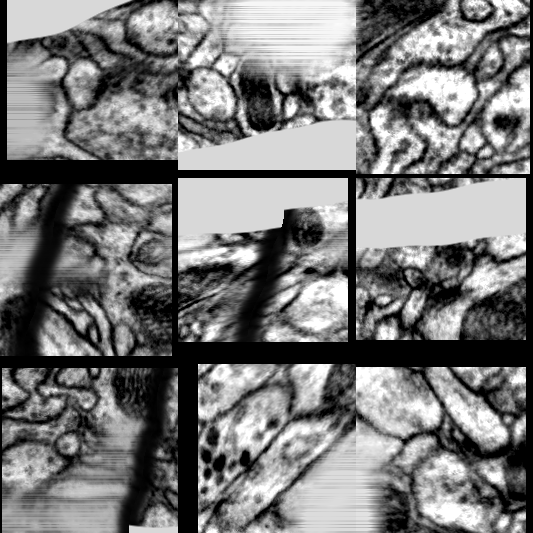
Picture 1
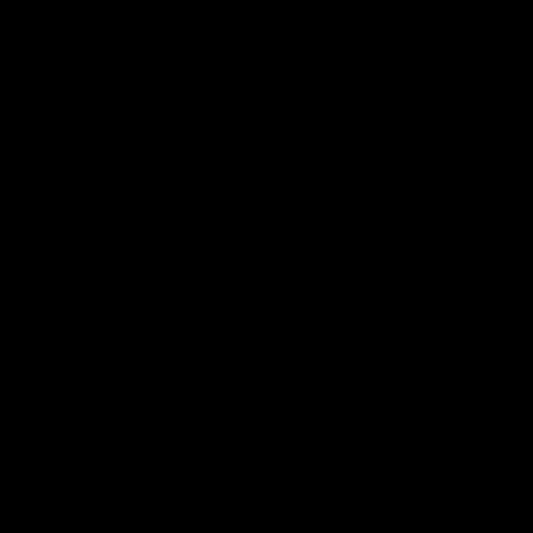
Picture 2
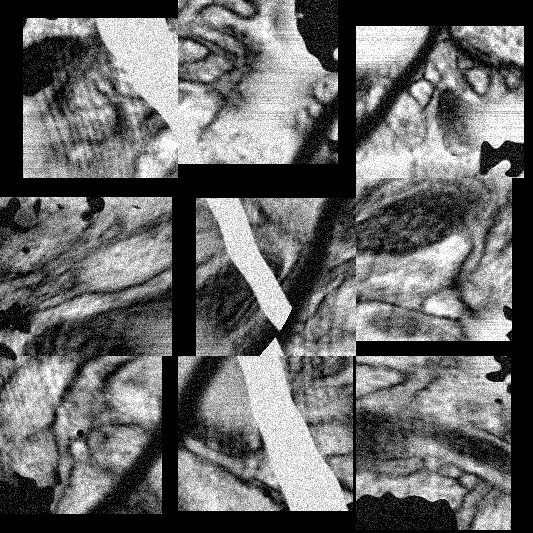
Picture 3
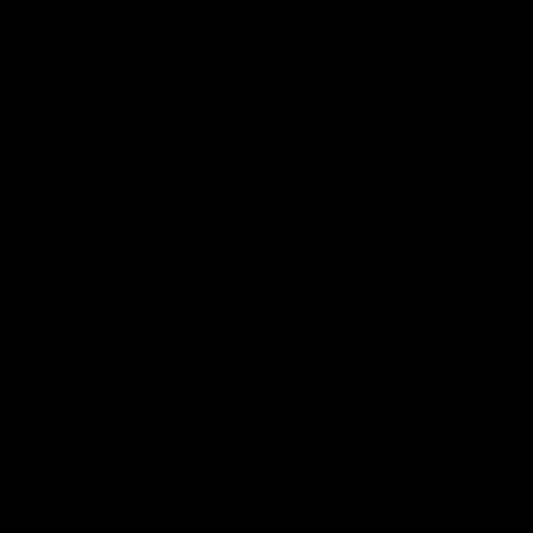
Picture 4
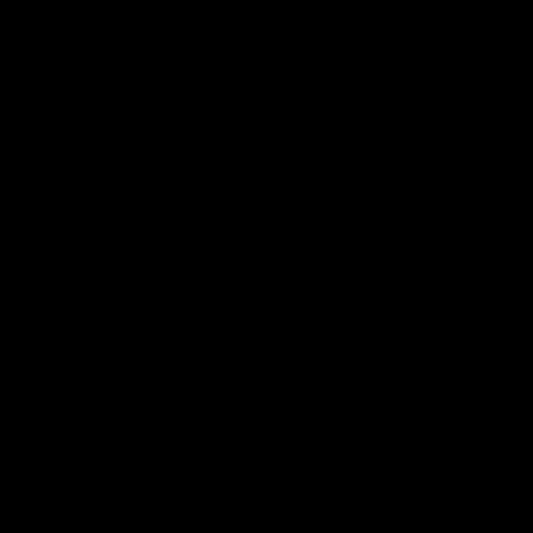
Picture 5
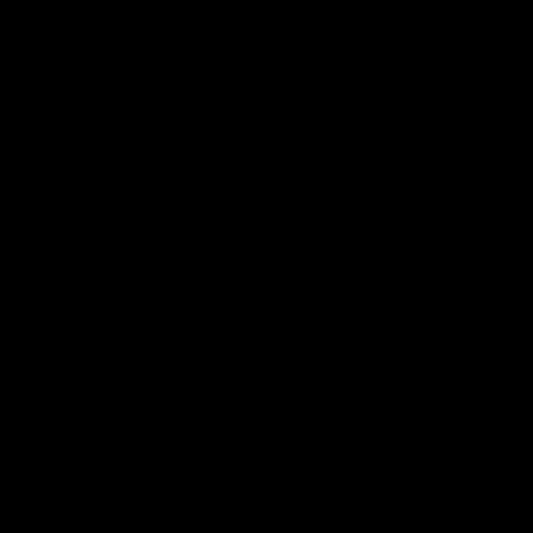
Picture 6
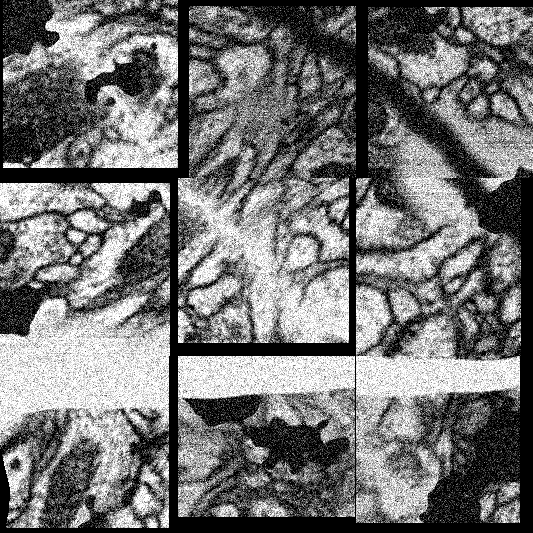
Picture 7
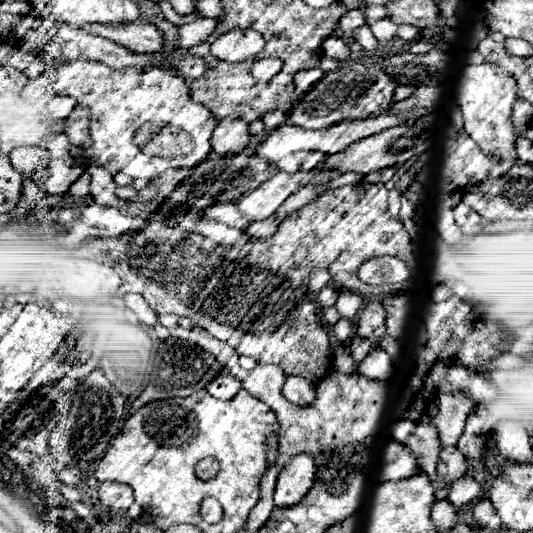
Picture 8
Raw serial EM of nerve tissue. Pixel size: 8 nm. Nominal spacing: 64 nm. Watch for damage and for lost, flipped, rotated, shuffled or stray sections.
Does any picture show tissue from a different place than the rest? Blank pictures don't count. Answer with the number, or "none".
8

